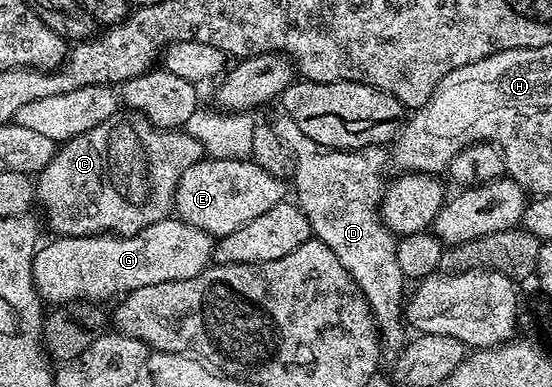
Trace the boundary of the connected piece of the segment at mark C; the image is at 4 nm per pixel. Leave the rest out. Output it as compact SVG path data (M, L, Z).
M120 109L117 110L115 115L106 117L106 121L102 121L102 125L94 125L94 129L90 129L78 137L59 144L56 156L52 158L50 165L46 165L46 169L39 172L38 178L35 180L36 198L39 206L44 206L44 211L48 214L48 223L56 230L55 234L57 236L102 235L105 233L111 233L113 235L136 235L139 231L145 231L150 225L169 218L170 212L173 210L176 202L176 186L178 185L178 181L186 173L186 169L190 169L190 165L194 165L199 159L205 158L205 155L204 146L193 135L189 135L187 130L177 129L175 131L165 131L162 127L155 127L145 115L140 115L136 111Z

